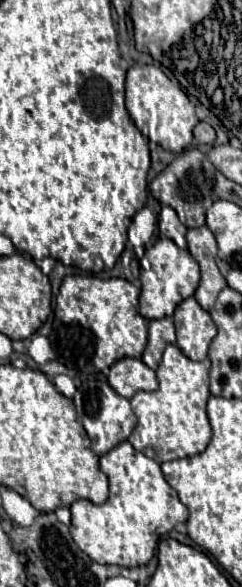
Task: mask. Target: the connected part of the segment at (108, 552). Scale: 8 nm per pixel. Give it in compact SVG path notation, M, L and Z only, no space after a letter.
M122 441L102 455L100 467L110 479L110 495L102 505L94 505L84 499L70 505L72 537L96 563L122 567L146 565L152 559L160 537L168 535L176 523L186 523L188 509L180 503L178 493L166 483L160 463L138 453L128 441Z

